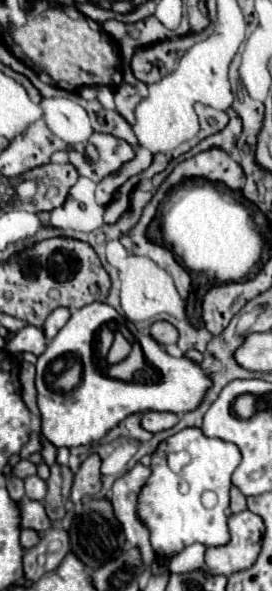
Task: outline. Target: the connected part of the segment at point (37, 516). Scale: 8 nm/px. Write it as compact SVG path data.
M23 500L19 506L21 506L21 526L23 528L33 528L37 532L45 532L53 528L53 522L47 518L41 502Z

